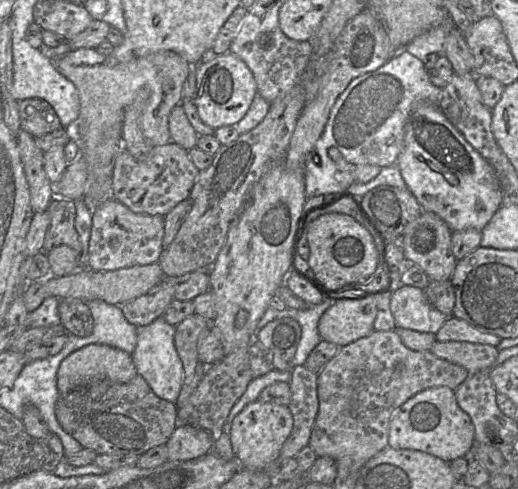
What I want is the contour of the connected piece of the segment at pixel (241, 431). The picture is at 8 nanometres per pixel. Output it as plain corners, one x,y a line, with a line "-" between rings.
259,400
248,403
232,420
229,432
234,457
242,468
265,470
280,455
281,448
293,428
293,416
285,405

